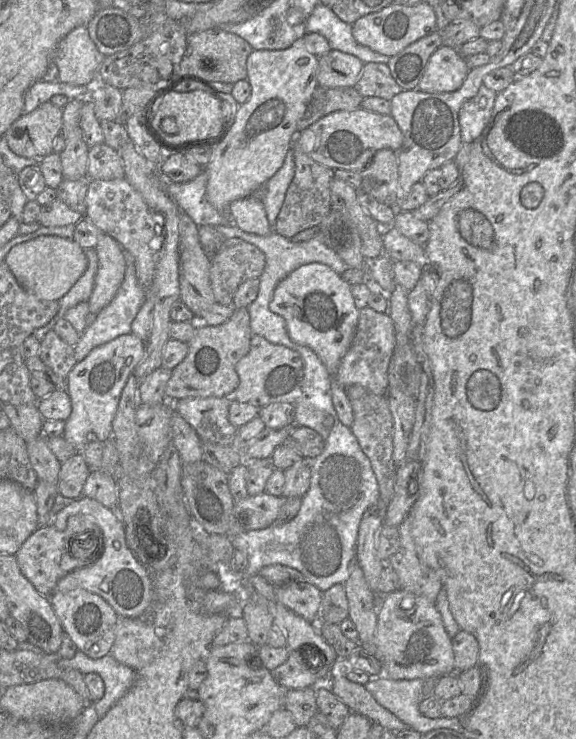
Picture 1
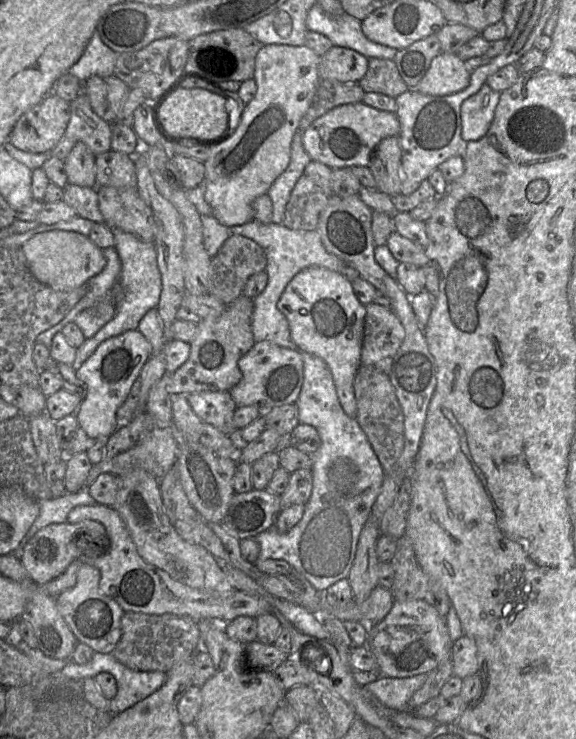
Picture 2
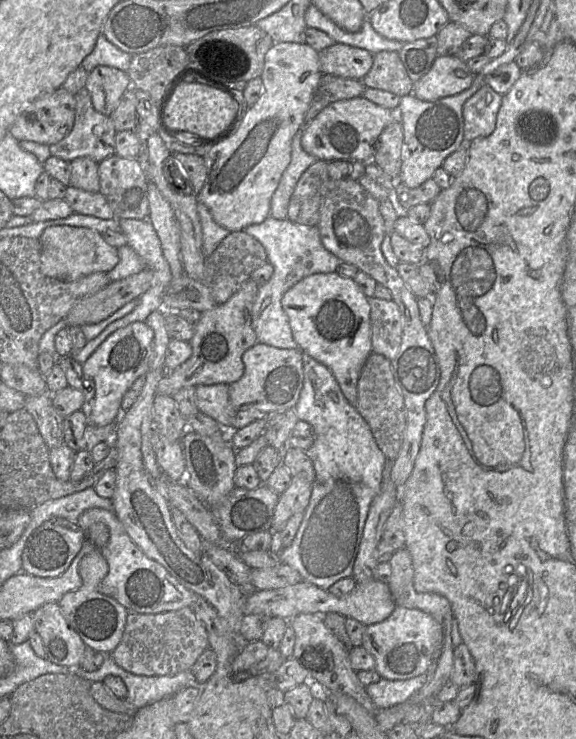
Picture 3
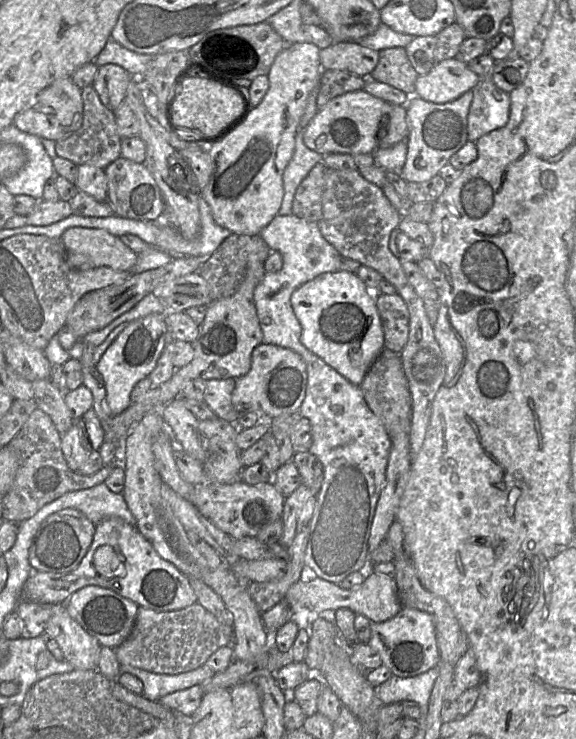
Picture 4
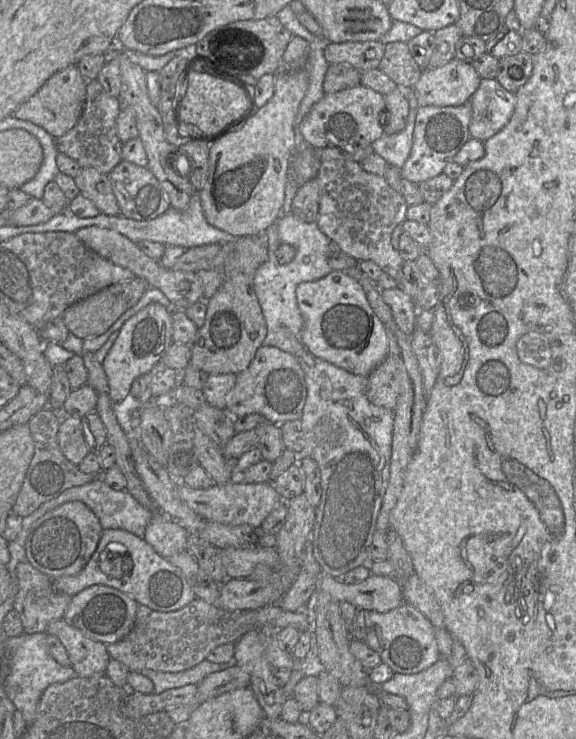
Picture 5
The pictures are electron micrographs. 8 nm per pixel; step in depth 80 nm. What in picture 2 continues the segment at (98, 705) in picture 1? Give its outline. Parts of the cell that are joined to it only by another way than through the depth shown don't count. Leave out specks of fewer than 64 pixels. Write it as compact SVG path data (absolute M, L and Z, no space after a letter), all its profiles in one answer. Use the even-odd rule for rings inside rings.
M94 652L86 664L76 664L68 660L60 671L62 677L81 681L94 678L107 672L116 680L117 693L110 699L109 714L118 714L158 690L166 681L166 673L160 671L142 672L127 668L118 662L112 654Z

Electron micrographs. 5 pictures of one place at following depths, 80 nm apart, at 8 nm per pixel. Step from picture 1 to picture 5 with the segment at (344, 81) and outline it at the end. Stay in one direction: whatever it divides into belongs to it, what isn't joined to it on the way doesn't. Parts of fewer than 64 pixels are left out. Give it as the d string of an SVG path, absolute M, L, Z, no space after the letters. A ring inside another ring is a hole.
M380 41L326 43L324 56L329 64L348 64L360 72L378 68L385 45Z

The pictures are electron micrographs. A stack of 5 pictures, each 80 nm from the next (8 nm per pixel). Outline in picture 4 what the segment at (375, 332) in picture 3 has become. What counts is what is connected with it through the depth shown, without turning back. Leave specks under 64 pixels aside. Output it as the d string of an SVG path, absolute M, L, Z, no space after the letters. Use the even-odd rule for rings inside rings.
M380 294L375 297L384 334L384 350L399 354L408 341L409 311L397 294Z

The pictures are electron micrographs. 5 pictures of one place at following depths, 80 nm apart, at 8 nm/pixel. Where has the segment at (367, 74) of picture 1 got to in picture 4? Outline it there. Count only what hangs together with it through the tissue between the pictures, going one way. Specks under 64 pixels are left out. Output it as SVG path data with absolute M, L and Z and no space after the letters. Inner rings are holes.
M392 47L379 51L378 63L368 77L413 96L419 75L409 61L405 48Z

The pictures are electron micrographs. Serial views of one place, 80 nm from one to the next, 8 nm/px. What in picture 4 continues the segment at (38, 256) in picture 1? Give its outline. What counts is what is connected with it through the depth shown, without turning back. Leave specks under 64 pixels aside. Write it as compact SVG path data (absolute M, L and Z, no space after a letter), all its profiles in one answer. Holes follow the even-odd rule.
M71 227L60 237L65 249L68 265L76 270L89 270L98 267L108 267L115 271L129 271L137 263L138 254L126 246L119 236L98 228Z

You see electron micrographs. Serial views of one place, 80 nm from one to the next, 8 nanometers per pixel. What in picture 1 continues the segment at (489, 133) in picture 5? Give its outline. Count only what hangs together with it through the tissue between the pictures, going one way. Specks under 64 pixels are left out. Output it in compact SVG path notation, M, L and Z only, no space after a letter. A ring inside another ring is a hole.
M483 84L478 93L462 105L459 111L462 143L472 143L481 136L491 117L497 94Z

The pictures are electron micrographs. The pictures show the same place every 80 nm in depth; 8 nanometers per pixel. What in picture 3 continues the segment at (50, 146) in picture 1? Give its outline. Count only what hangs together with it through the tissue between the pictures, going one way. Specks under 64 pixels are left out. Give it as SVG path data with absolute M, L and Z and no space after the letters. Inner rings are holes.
M59 87L23 109L9 133L19 142L32 141L51 146L72 130L75 107L75 95Z

